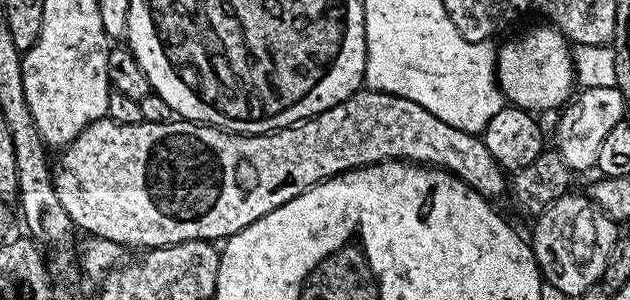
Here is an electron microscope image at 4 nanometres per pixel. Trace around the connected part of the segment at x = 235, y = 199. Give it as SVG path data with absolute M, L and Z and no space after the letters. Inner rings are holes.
M362 89L356 91L347 101L327 109L323 113L314 115L292 127L283 127L280 131L270 131L267 135L238 135L232 131L222 131L220 127L211 127L203 123L190 123L188 121L174 121L171 123L136 123L135 125L119 125L108 117L95 121L79 133L75 141L68 143L60 152L61 160L56 160L53 172L53 184L55 193L59 193L59 201L63 209L67 209L67 217L71 217L74 228L81 227L89 237L115 241L129 247L170 247L183 241L195 241L207 239L210 241L228 240L230 235L239 233L247 225L259 221L267 213L287 205L295 197L299 197L307 189L311 189L316 183L322 183L324 179L330 179L341 175L344 171L350 171L356 167L370 167L372 163L387 163L391 159L399 159L407 163L420 163L431 167L440 167L443 171L449 171L455 177L459 177L475 193L479 193L484 199L497 201L501 194L507 191L507 175L502 167L491 157L491 149L487 149L484 138L481 135L472 135L463 129L455 129L455 125L447 125L447 121L439 121L423 105L415 105L415 101L407 101L407 97L395 97L391 93Z

